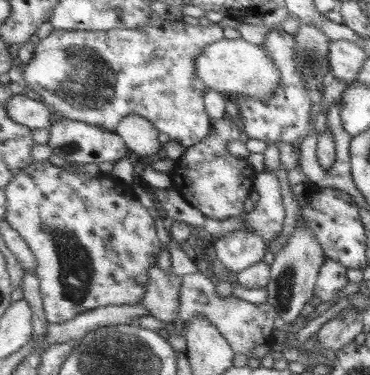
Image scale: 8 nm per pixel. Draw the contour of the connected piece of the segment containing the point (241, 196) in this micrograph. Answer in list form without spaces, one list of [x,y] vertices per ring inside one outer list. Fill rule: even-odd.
[[[225,115],[210,125],[209,133],[195,146],[186,148],[167,175],[171,187],[190,207],[202,213],[204,218],[222,220],[232,215],[241,215],[248,209],[248,196],[253,187],[255,172],[245,160],[238,159],[227,149],[230,141],[245,142],[248,139],[240,131],[239,122]]]

